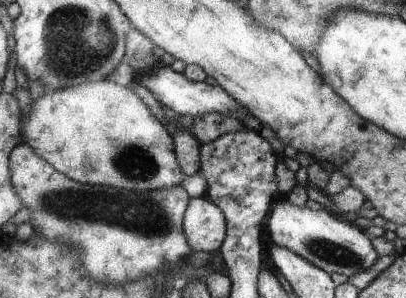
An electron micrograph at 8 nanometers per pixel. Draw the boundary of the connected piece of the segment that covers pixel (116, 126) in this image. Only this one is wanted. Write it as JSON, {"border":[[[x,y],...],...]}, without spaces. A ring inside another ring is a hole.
{"border":[[[113,81],[84,82],[74,87],[52,90],[45,87],[45,96],[33,101],[27,120],[23,122],[21,140],[29,143],[55,169],[71,180],[133,192],[160,191],[176,187],[183,180],[176,146],[171,132],[152,114],[146,102],[129,85]],[[85,168],[91,168],[89,172]]]}

